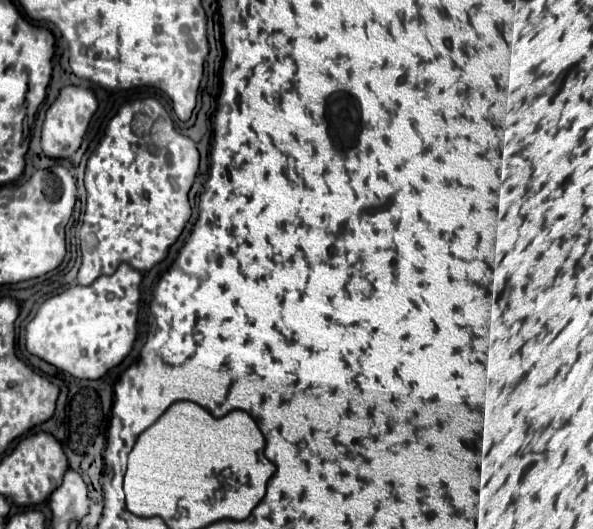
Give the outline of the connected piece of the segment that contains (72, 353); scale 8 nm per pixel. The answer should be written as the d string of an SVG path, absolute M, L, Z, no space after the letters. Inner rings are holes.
M121 264L115 274L101 276L91 286L73 286L51 296L27 324L27 350L79 380L105 376L131 352L137 340L139 286L141 272L129 264Z

